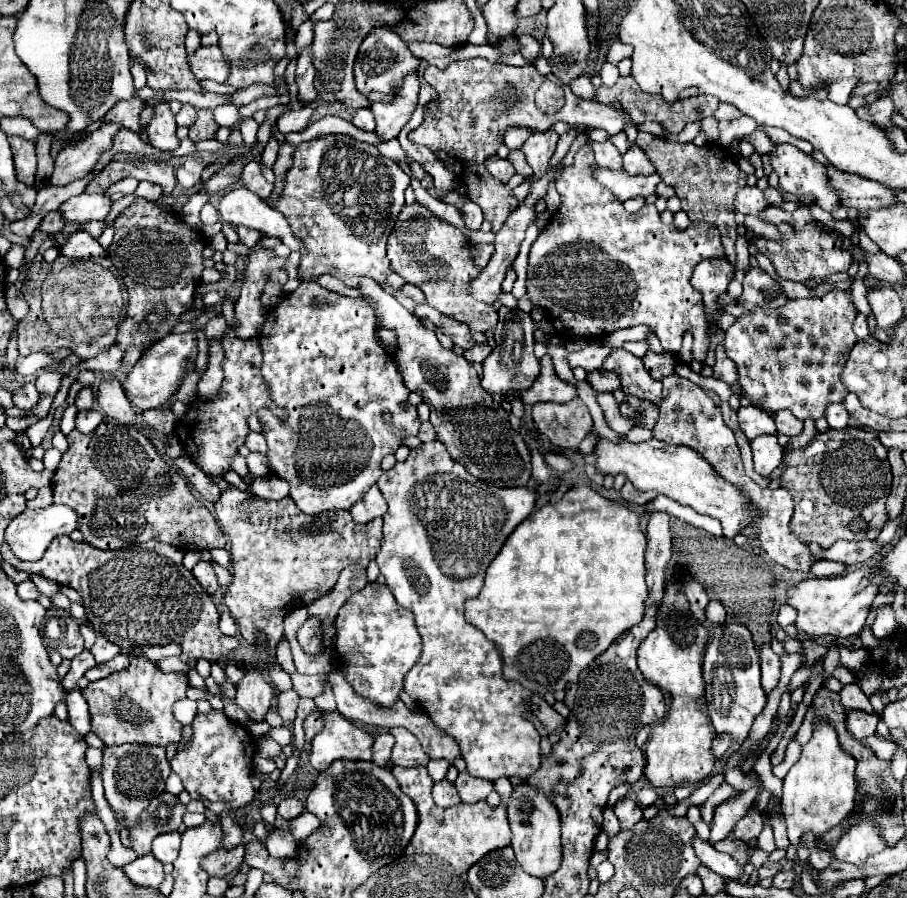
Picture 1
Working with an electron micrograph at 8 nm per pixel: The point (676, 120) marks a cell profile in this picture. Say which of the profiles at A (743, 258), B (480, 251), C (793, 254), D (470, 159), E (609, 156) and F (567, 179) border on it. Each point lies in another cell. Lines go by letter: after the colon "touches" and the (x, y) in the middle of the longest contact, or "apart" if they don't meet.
A: apart
B: apart
C: apart
D: touches (627, 112)
E: apart
F: apart

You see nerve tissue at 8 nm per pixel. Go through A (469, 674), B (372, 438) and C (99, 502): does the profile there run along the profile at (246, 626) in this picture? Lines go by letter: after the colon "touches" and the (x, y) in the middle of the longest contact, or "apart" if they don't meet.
A: touches (381, 538)
B: touches (315, 513)
C: touches (221, 530)

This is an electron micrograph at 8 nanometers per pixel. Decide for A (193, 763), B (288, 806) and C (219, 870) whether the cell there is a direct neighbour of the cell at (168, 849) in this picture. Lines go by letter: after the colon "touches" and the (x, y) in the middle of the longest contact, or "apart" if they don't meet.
A: apart
B: apart
C: apart

